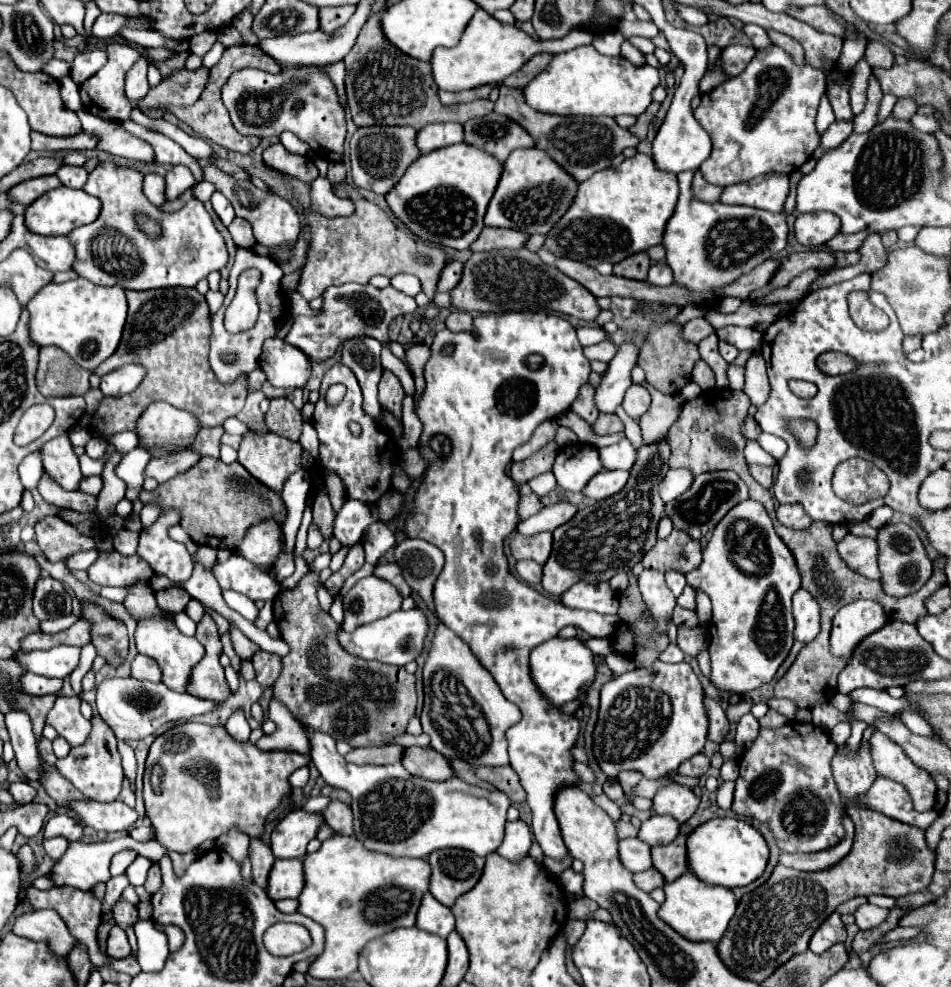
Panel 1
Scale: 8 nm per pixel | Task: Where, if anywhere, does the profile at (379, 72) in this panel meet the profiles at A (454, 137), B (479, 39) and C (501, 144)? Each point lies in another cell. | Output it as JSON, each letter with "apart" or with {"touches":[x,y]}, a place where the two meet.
{"A":{"touches":[438,122]},"B":{"touches":[432,76]},"C":{"touches":[478,116]}}

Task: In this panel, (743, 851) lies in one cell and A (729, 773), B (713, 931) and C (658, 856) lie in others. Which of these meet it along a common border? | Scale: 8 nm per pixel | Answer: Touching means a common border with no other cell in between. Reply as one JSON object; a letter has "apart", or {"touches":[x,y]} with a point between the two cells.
{"A":"apart","B":{"touches":[708,884]},"C":{"touches":[685,853]}}

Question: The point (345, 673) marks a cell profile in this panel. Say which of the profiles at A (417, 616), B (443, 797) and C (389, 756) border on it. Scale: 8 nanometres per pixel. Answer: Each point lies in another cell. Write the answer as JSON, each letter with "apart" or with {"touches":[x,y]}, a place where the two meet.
{"A":{"touches":[361,657]},"B":{"touches":[323,732]},"C":{"touches":[372,747]}}

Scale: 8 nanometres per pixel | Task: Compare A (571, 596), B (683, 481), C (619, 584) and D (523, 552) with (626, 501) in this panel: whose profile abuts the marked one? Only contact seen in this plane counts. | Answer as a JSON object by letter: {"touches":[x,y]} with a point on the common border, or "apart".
{"A":{"touches":[581,580]},"B":{"touches":[658,487]},"C":{"touches":[617,572]},"D":{"touches":[551,548]}}

